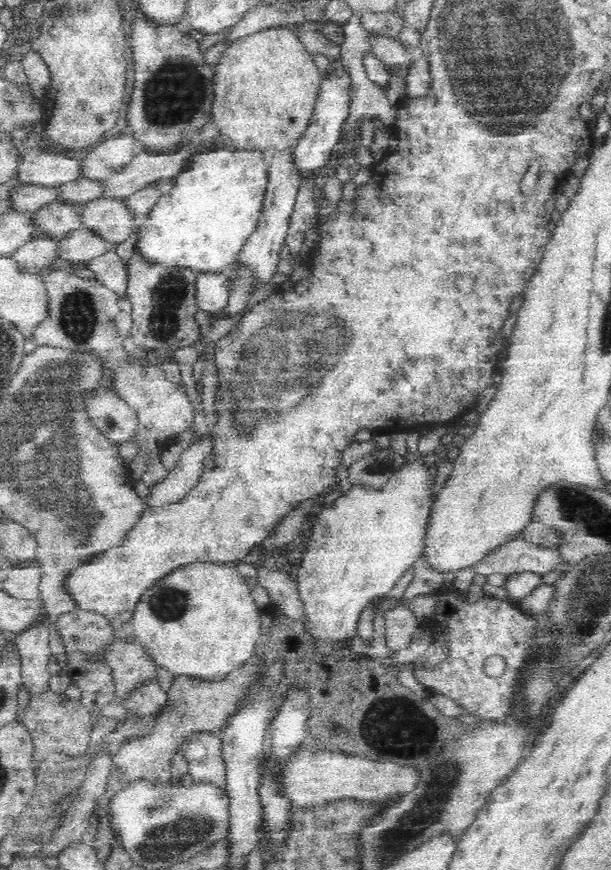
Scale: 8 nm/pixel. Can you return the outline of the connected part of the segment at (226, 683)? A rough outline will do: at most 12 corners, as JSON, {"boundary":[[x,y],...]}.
{"boundary":[[260,659],[224,680],[177,675],[145,737],[113,756],[100,808],[136,779],[166,785],[172,754],[218,732]]}

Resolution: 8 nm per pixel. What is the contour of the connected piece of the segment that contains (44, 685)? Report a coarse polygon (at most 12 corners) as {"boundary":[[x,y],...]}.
{"boundary":[[47,608],[14,640],[22,685],[29,694],[49,690],[52,675]]}

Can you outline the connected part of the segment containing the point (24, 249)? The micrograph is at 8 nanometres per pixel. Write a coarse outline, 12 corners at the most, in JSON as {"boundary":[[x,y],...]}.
{"boundary":[[36,234],[10,256],[26,275],[56,260],[56,241]]}

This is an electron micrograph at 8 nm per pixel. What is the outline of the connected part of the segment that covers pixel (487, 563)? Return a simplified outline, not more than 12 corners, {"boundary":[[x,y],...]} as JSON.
{"boundary":[[522,537],[472,565],[487,578],[529,570],[542,576],[562,562],[555,548]]}

